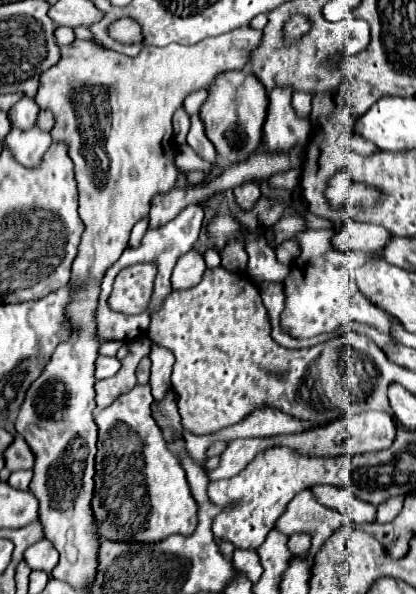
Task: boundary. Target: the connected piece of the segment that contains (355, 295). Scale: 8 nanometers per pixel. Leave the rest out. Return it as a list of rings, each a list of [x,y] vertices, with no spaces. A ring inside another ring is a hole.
[[[337,228],[329,230],[303,230],[295,236],[301,254],[293,260],[285,288],[285,308],[281,314],[281,328],[291,338],[311,338],[319,334],[331,334],[347,322],[363,322],[391,336],[391,314],[375,308],[357,288],[355,272],[371,260],[383,260],[383,248],[375,252],[339,252],[331,240]]]

